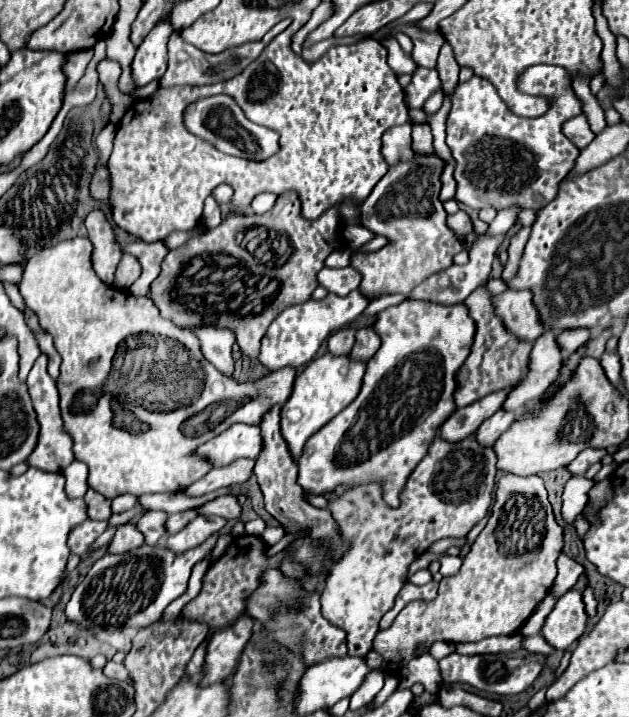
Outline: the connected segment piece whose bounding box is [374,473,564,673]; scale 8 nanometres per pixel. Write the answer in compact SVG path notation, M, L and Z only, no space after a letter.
M502 475L488 523L470 545L460 571L440 581L434 601L408 603L390 629L378 631L374 651L384 659L382 669L388 673L406 667L416 657L416 647L424 647L424 653L428 653L436 641L466 643L518 633L548 595L556 579L556 559L562 547L562 527L554 519L542 479L536 475Z

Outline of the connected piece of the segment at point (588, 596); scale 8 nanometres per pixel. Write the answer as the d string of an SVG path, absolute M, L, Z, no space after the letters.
M586 585L585 590L583 591L583 601L585 603L585 610L589 616L589 618L592 618L596 615L597 610L597 604L596 598L594 597L593 589L590 587L590 585Z

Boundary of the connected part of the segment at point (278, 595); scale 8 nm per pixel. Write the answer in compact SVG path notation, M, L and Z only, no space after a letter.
M268 567L260 577L258 589L246 601L248 615L262 623L268 623L272 637L278 639L282 645L288 645L295 671L305 670L309 665L314 665L328 657L346 655L346 633L330 625L320 611L322 588L314 593L308 593L296 580L284 576L274 567Z

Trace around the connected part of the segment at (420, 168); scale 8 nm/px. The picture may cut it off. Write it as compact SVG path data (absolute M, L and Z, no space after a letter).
M416 155L410 161L400 161L378 181L376 189L360 207L362 225L372 229L376 235L388 237L392 243L386 247L364 253L354 251L350 255L350 265L362 273L360 293L364 297L374 297L378 293L402 293L408 295L420 281L432 273L444 271L452 265L452 257L462 251L458 237L448 229L448 213L442 207L440 195L440 173L446 161L432 155Z

